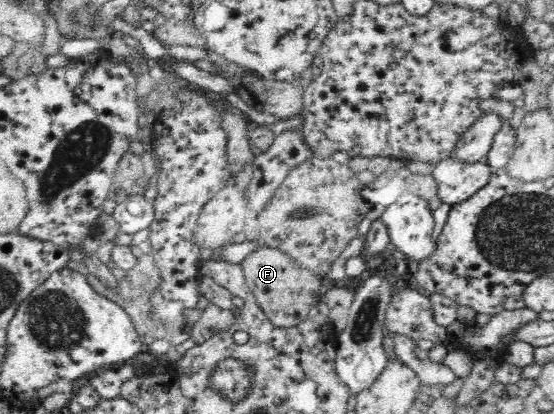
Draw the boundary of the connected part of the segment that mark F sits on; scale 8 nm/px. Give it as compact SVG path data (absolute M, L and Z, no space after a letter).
M261 245L249 252L240 262L250 291L255 295L257 304L265 312L268 321L279 328L295 326L301 317L308 313L323 299L323 294L336 287L338 283L331 275L316 275L299 265L292 257L277 248Z

